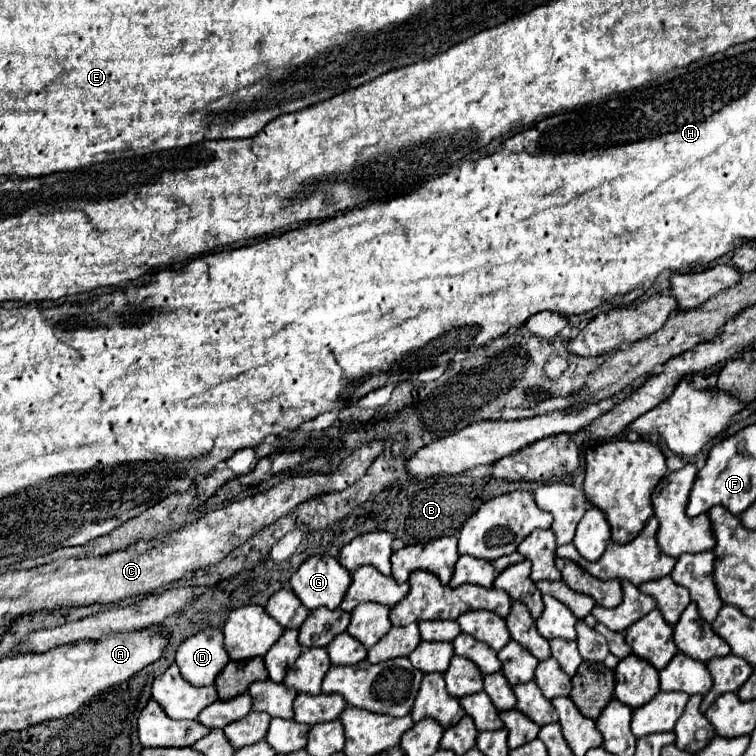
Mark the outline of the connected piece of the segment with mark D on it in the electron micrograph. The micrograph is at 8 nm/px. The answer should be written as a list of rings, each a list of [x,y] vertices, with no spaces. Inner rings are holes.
[[[208,627],[188,637],[176,651],[176,663],[182,677],[200,687],[212,685],[228,661],[230,657],[224,649],[224,635],[216,627]]]

